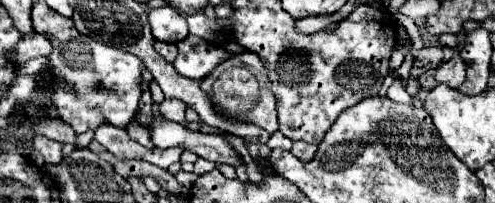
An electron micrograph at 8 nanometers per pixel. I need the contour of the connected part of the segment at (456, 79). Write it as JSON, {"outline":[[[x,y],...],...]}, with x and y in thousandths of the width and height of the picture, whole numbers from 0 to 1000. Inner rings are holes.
{"outline":[[[919,256],[919,276],[907,305],[895,305],[879,345],[879,394],[887,414],[899,404],[907,433],[927,433],[939,404],[939,305],[931,296],[927,256]]]}

